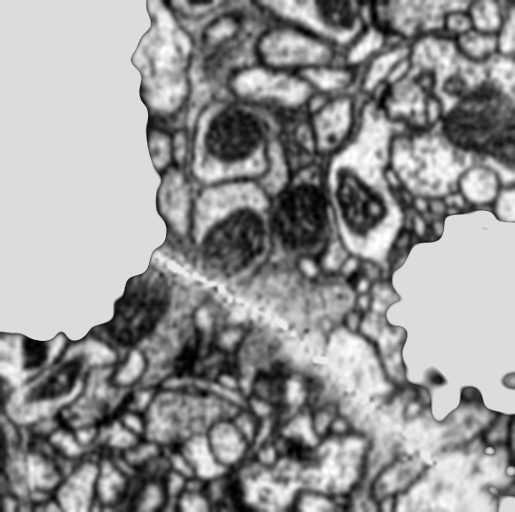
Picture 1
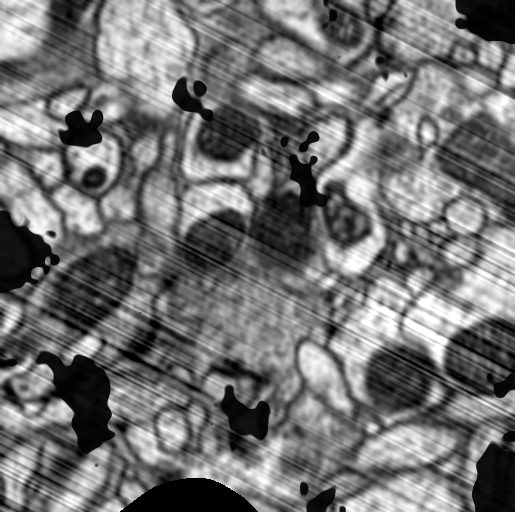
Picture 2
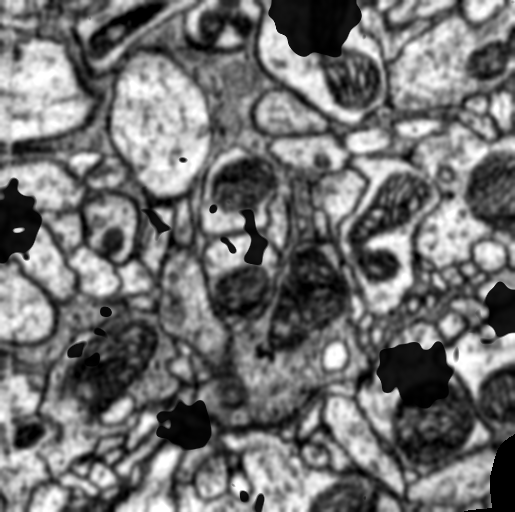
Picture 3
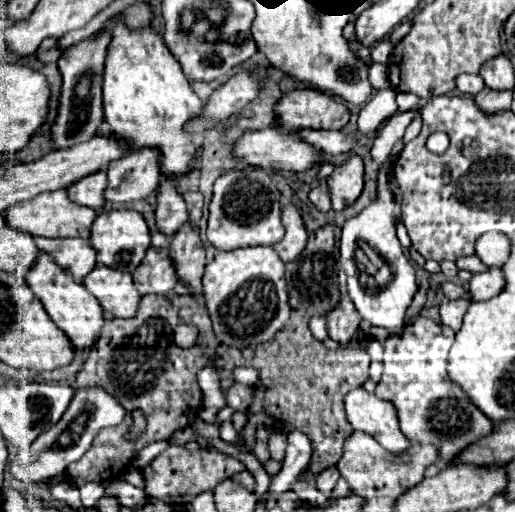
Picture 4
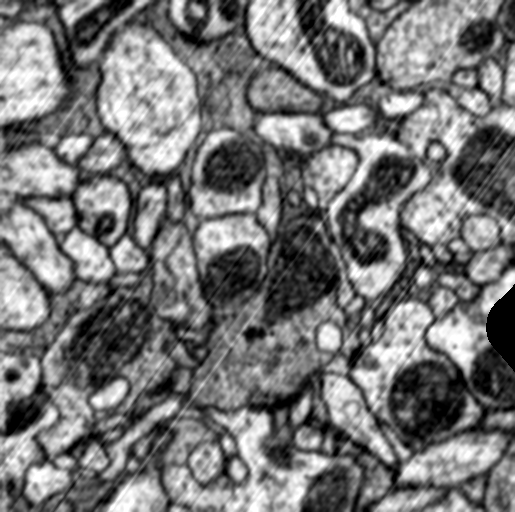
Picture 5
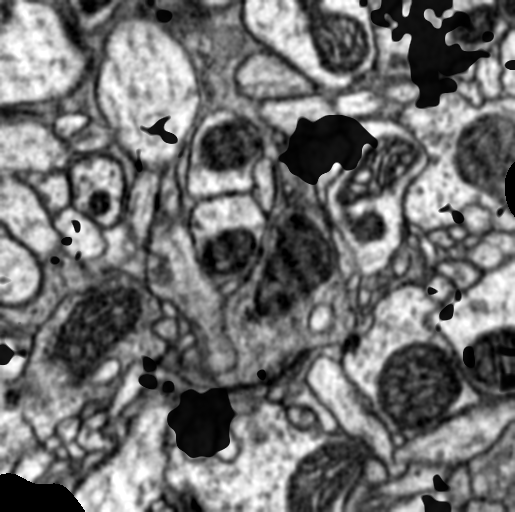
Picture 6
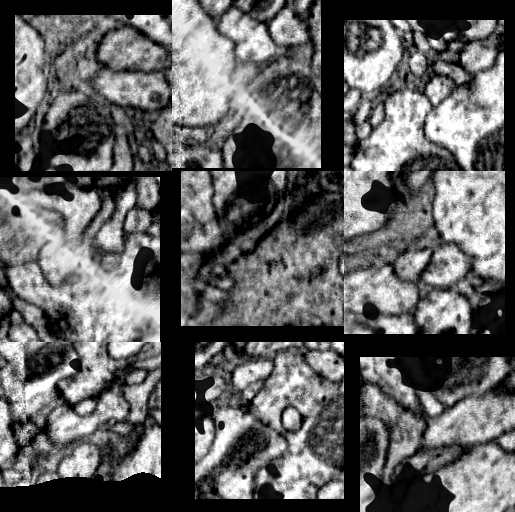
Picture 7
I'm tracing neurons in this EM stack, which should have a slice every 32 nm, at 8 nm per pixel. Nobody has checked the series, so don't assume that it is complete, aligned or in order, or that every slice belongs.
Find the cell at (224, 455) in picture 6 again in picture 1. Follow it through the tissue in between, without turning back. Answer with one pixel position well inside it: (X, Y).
(267, 455)

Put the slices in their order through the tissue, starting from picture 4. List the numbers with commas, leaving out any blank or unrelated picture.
4, 1, 2, 7, 5, 3, 6

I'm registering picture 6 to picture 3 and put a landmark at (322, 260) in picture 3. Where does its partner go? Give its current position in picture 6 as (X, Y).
(309, 222)

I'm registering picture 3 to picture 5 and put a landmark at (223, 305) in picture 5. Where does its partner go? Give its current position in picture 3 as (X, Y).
(231, 325)

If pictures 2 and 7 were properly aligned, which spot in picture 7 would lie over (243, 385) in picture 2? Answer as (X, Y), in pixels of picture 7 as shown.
(103, 199)

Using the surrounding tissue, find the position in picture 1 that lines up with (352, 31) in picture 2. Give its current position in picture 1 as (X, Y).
(346, 15)

